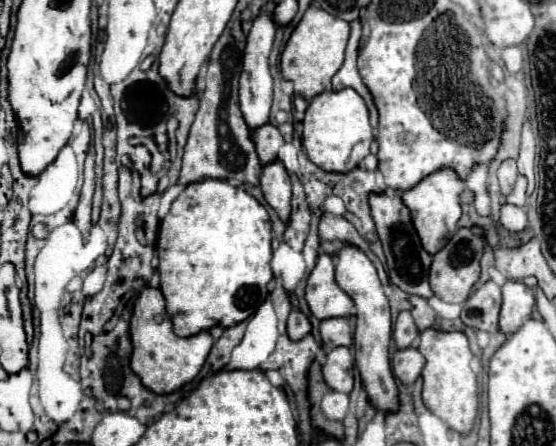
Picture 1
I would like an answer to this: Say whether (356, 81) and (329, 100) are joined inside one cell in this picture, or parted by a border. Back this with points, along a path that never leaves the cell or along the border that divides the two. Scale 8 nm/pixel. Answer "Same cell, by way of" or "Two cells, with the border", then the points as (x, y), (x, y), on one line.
Two cells, with the border (332, 90), (339, 91), (340, 89), (345, 89), (346, 87), (354, 88), (364, 98), (364, 101), (368, 106), (370, 123), (373, 129)

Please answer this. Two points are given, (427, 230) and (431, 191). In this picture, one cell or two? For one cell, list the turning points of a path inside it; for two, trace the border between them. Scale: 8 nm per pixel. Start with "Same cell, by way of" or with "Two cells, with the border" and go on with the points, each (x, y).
Same cell, by way of (435, 216)

